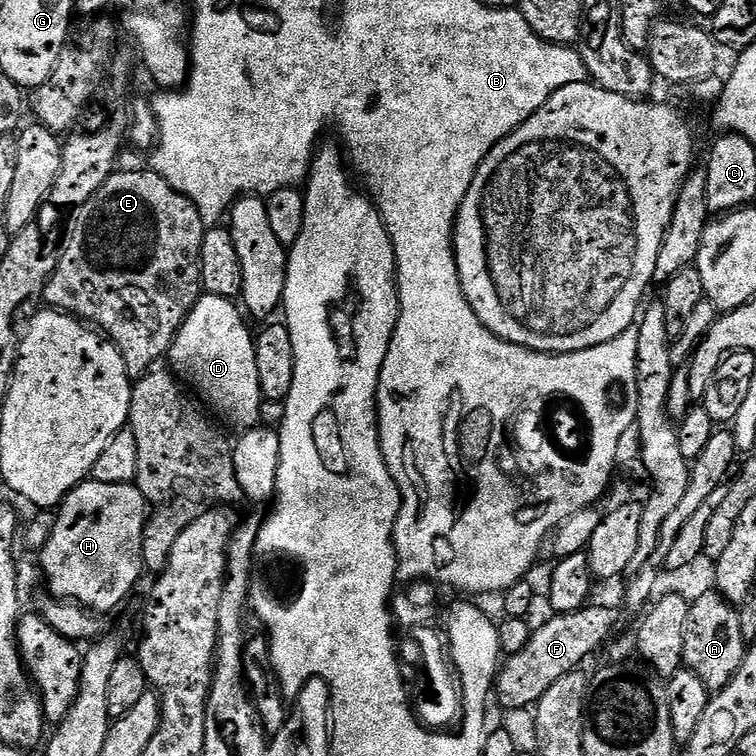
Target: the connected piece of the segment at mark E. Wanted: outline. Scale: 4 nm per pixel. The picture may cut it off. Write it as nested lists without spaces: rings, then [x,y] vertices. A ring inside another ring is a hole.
[[[117,170],[113,172],[112,177],[86,203],[75,209],[71,216],[72,233],[66,236],[63,241],[60,250],[60,260],[56,264],[54,274],[46,282],[42,297],[43,303],[49,309],[67,312],[68,315],[76,317],[77,320],[85,321],[99,329],[120,351],[122,358],[126,362],[128,376],[135,382],[146,374],[146,370],[150,370],[150,366],[154,362],[167,357],[168,349],[172,347],[182,322],[188,317],[188,311],[196,305],[196,301],[202,295],[200,259],[202,258],[202,238],[206,231],[205,222],[198,214],[194,202],[190,202],[190,198],[186,198],[178,190],[174,190],[174,186],[170,186],[170,182],[166,182],[157,172],[151,170],[145,170],[145,172],[123,172],[123,170]]]

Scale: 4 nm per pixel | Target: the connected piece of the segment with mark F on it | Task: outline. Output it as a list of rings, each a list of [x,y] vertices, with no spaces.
[[[592,607],[553,615],[553,620],[546,621],[541,628],[533,631],[525,649],[503,661],[494,685],[495,699],[500,699],[502,707],[531,709],[540,701],[542,694],[558,682],[558,678],[577,671],[583,660],[590,659],[611,638],[612,631],[620,624],[619,614],[612,608]]]

